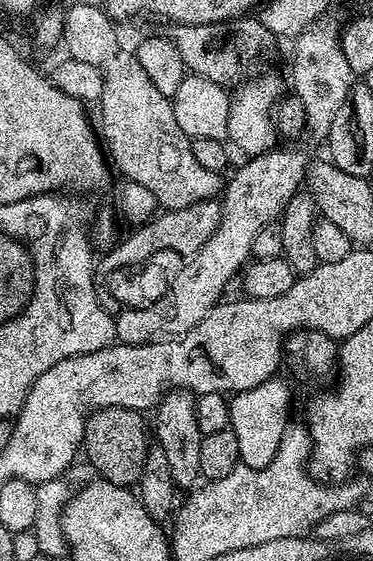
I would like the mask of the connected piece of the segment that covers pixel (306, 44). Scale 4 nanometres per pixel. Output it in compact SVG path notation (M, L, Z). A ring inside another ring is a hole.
M330 17L316 20L307 31L300 33L293 40L294 64L290 67L290 79L294 82L292 94L300 98L307 113L306 130L314 134L319 141L325 140L332 129L332 117L336 117L336 109L344 103L350 88L356 82L353 69L348 60L342 56L339 24L334 24Z

